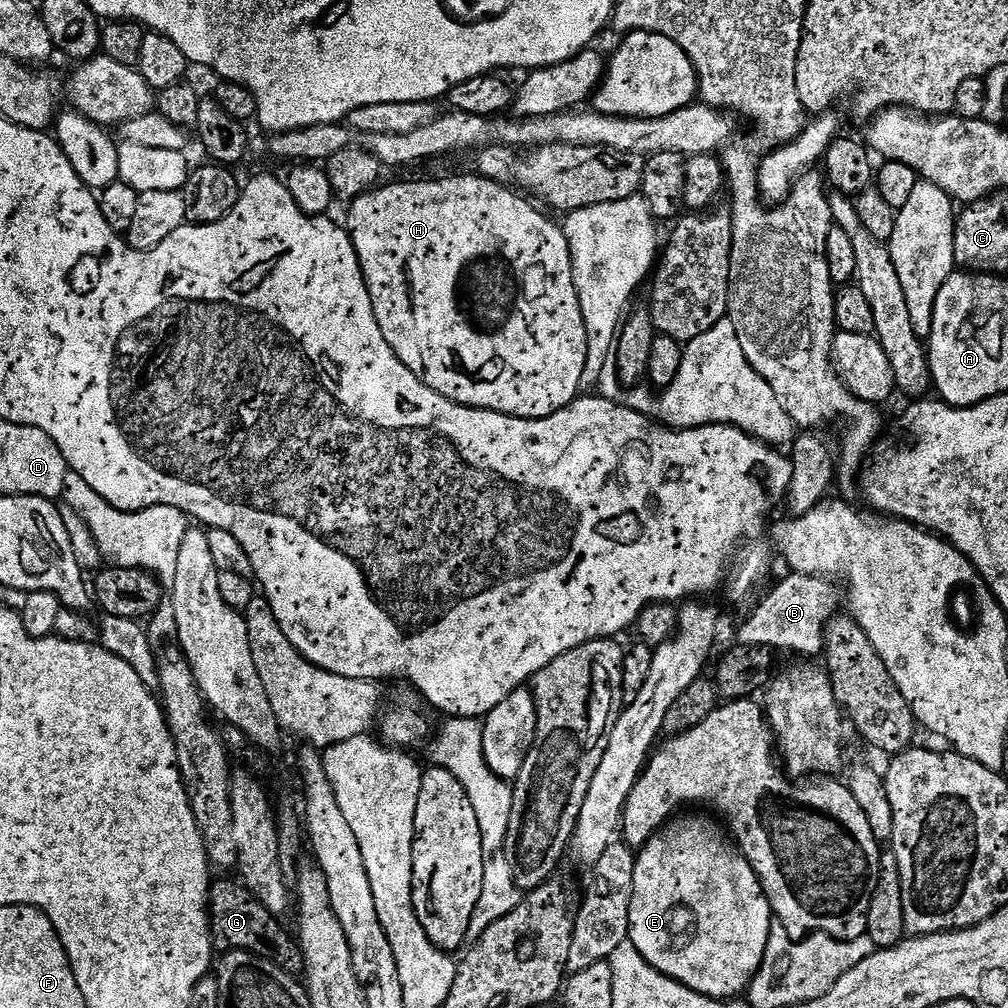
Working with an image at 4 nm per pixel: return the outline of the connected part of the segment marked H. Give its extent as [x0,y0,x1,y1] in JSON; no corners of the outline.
[346,174,588,420]

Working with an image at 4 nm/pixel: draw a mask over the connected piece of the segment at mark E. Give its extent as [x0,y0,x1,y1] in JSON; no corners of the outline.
[628,815,774,1000]

